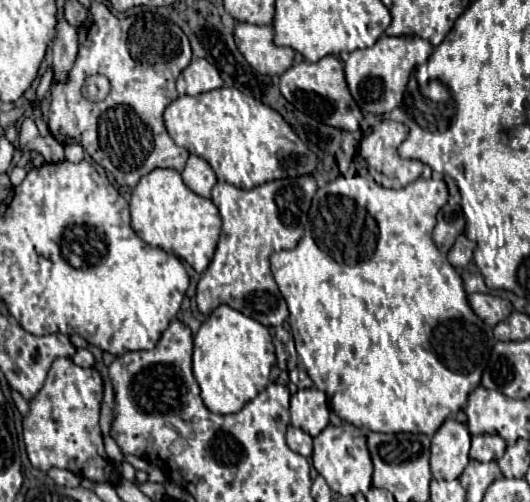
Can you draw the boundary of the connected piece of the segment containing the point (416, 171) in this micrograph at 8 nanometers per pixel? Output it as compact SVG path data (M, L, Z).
M382 120L360 142L360 156L366 160L370 176L384 188L404 188L406 184L410 184L410 182L414 182L416 178L422 176L422 162L418 162L418 160L402 160L398 156L398 152L396 152L406 136L408 136L408 128L404 124L394 122L394 120Z

